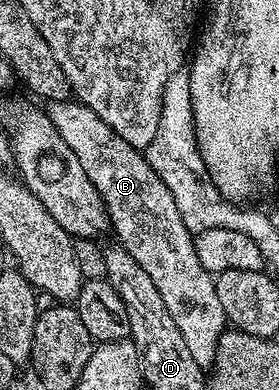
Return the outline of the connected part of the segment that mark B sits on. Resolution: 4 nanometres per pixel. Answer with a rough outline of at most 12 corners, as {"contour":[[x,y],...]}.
{"contour":[[49,102],[202,368],[226,329],[170,189],[83,103]]}

